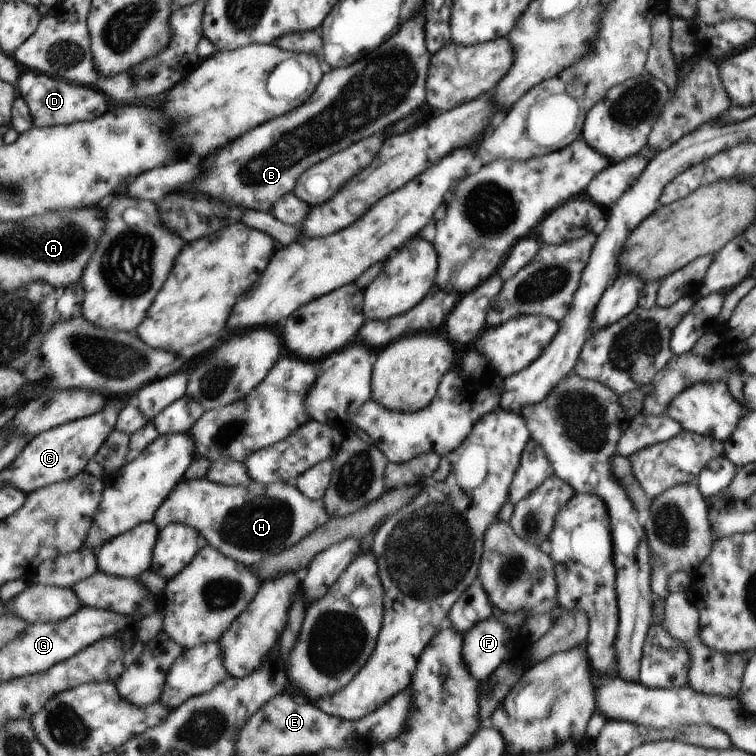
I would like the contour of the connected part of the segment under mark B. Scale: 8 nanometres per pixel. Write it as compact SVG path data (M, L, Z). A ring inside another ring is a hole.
M424 1L421 9L413 17L398 25L396 31L366 57L345 65L324 68L314 92L302 105L265 121L262 125L243 133L235 142L217 150L213 156L213 164L205 166L205 176L201 176L195 188L205 194L211 192L211 196L219 200L227 198L229 202L244 209L267 213L278 198L292 192L298 178L310 166L358 140L385 133L397 121L409 116L411 110L421 106L425 100L423 80L426 80L426 74L429 72L431 56L426 47L425 16Z

